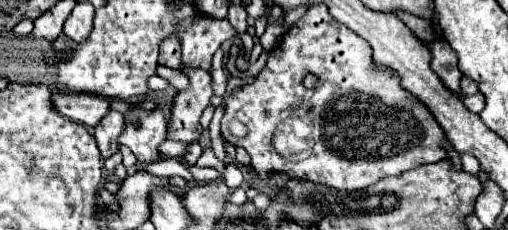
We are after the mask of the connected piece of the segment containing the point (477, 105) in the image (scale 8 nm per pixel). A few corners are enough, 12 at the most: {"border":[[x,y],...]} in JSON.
{"border":[[483,93],[467,95],[463,103],[469,111],[483,111]]}

